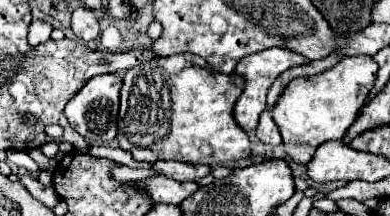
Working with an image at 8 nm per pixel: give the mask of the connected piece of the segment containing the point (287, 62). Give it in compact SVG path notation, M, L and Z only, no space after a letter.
M269 48L269 50L257 52L257 54L245 56L245 58L237 64L237 68L235 68L235 74L239 74L239 76L245 78L245 90L243 90L241 98L239 98L237 104L235 104L235 120L237 120L237 124L239 124L243 130L253 130L253 128L257 128L259 114L267 108L265 96L267 96L267 90L269 90L269 86L273 84L273 80L275 80L281 72L285 72L285 70L289 70L289 68L293 68L293 66L307 64L307 62L309 62L309 60L307 60L305 56L301 56L301 54L293 52L293 50L287 50L287 48Z

